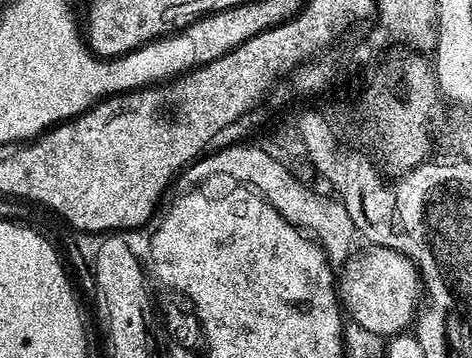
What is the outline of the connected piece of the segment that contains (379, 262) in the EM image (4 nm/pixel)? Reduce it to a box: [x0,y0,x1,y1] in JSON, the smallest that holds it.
[336,245,424,337]

